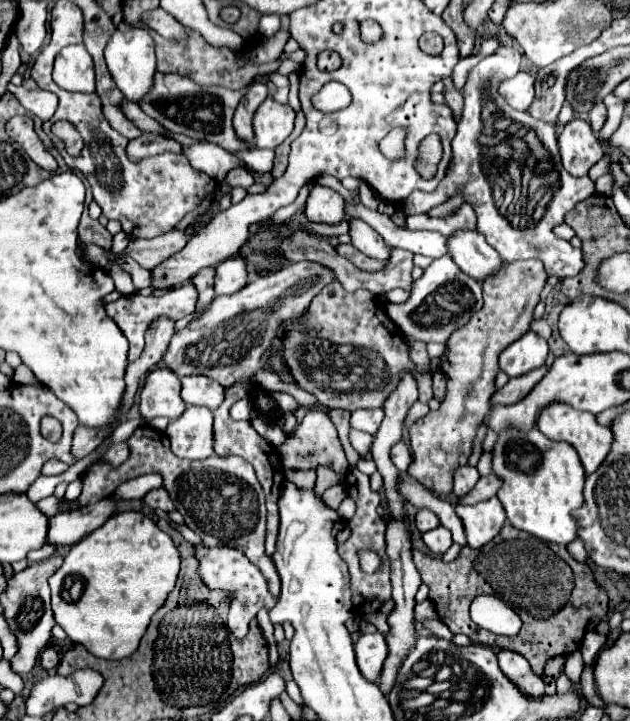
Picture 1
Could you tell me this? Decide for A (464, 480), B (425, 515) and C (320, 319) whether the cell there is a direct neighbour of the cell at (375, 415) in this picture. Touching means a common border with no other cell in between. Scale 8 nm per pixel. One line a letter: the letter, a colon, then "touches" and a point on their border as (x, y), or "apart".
A: apart
B: apart
C: touches (366, 407)

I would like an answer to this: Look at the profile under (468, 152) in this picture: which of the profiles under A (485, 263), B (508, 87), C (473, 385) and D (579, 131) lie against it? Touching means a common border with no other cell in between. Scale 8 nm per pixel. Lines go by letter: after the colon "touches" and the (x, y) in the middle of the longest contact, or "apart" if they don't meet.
A: touches (491, 245)
B: touches (504, 96)
C: touches (530, 258)
D: touches (561, 159)

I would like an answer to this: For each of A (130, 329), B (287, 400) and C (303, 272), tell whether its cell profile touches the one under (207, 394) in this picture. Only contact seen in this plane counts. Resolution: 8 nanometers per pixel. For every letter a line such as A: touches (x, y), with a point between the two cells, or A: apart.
A: apart
B: apart
C: touches (205, 376)

